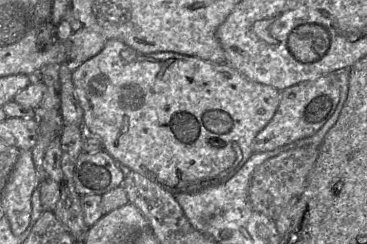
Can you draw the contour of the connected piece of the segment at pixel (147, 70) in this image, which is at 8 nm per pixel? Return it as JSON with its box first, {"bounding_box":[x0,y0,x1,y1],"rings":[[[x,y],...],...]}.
{"bounding_box":[72,39,281,193],"rings":[[[110,39],[97,55],[81,64],[73,64],[72,80],[75,94],[83,109],[82,126],[85,132],[100,138],[103,150],[109,153],[117,163],[149,178],[172,193],[195,193],[227,181],[254,154],[252,143],[257,133],[275,114],[281,100],[281,91],[246,78],[227,63],[217,64],[175,52],[138,53],[134,59],[125,60],[121,57],[121,52],[128,47],[120,40]]]}

